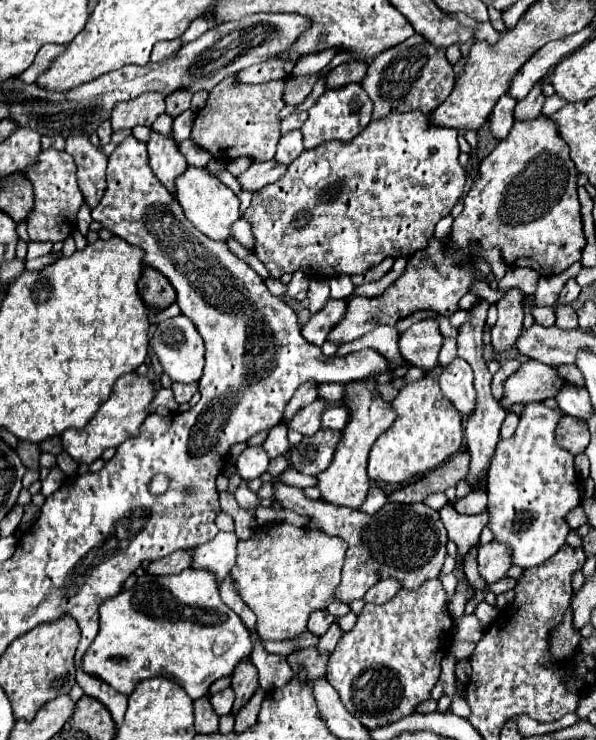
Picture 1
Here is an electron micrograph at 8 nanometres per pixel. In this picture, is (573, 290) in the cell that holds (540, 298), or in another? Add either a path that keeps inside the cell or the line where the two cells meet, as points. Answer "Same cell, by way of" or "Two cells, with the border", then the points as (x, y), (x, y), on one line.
Two cells, with the border (558, 305), (558, 298), (560, 292), (563, 290), (563, 287), (565, 286), (565, 283), (571, 277), (575, 277)

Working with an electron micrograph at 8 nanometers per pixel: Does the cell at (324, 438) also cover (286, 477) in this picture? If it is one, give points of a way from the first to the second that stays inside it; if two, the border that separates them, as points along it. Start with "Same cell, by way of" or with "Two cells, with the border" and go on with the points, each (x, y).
Two cells, with the border (293, 468), (295, 468), (297, 471), (300, 471), (301, 473), (304, 473), (305, 475), (316, 477)

